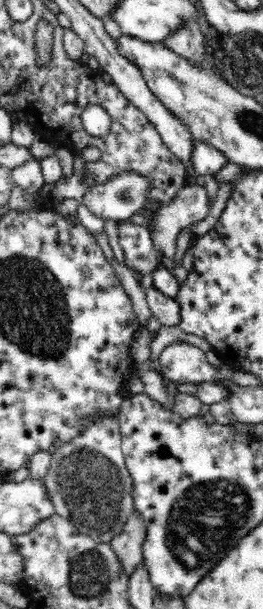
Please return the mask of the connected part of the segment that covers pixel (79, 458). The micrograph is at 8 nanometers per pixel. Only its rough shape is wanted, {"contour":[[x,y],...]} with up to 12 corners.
{"contour":[[118,419],[52,454],[55,513],[110,544],[136,513]]}

